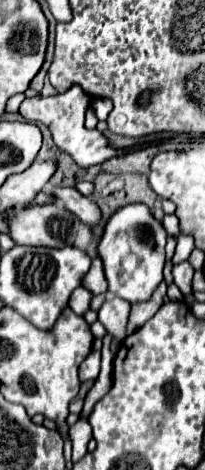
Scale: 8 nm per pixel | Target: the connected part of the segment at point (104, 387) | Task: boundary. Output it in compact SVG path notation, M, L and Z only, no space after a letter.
M109 333L102 339L101 370L93 387L84 399L84 406L80 413L80 416L83 418L89 417L96 402L98 402L112 386L113 361L115 355L110 350L111 341L112 336Z

